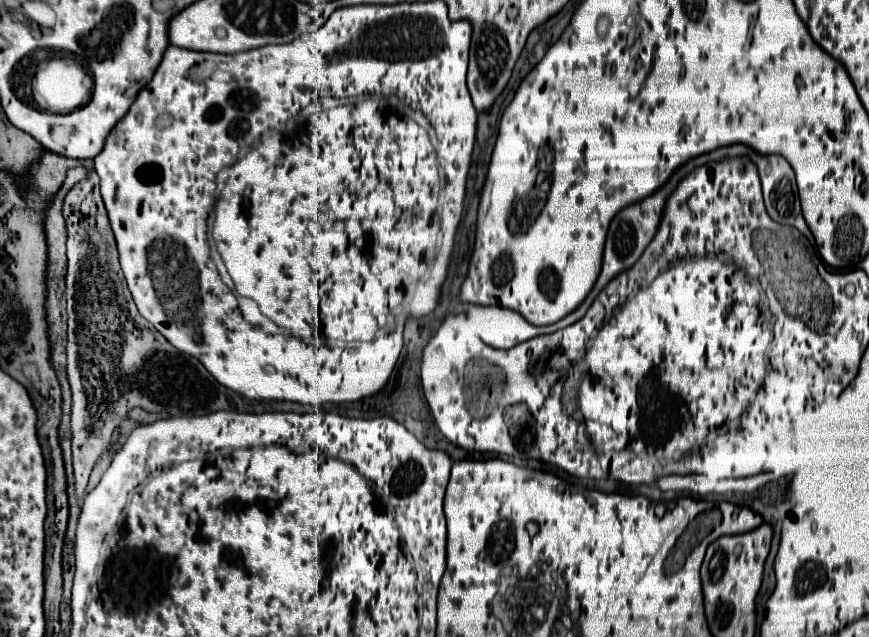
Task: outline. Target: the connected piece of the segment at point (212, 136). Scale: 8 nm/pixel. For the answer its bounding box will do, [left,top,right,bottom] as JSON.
[93,1,477,407]

